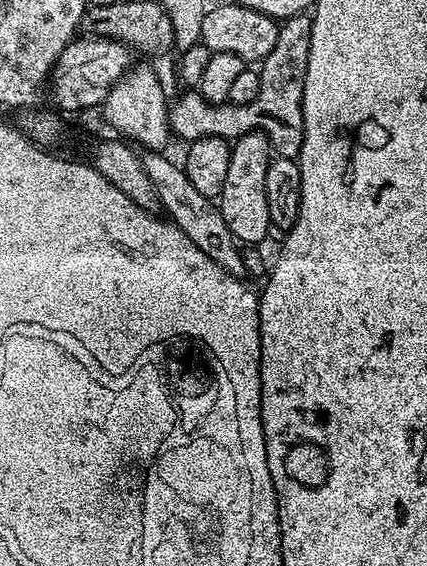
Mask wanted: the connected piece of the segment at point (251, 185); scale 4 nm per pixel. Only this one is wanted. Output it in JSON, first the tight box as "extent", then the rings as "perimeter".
{"extent":[216,128,272,244],"perimeter":[[[255,128],[244,136],[233,139],[228,160],[228,177],[222,193],[216,199],[218,211],[228,224],[228,232],[242,244],[262,244],[272,227],[268,216],[268,200],[264,196],[264,179],[272,157],[270,142],[261,129]]]}

